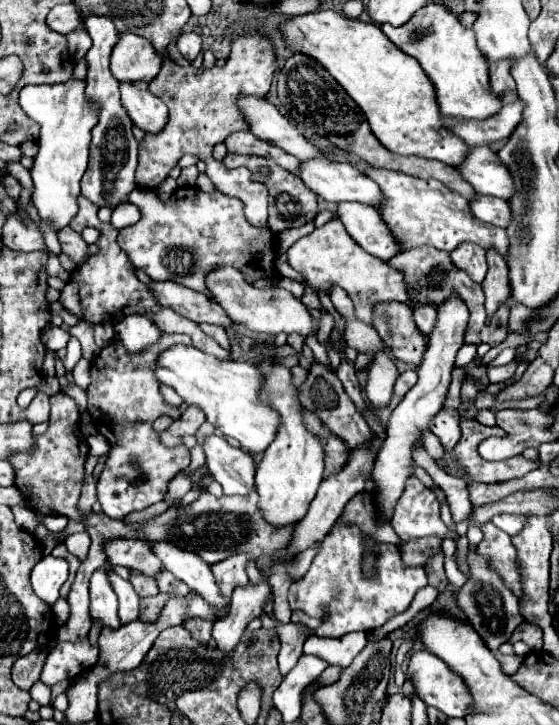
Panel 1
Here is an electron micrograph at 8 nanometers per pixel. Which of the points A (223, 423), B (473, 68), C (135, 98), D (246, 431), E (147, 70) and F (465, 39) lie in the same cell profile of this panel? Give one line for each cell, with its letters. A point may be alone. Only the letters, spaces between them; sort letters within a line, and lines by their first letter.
A D
B F
C
E

